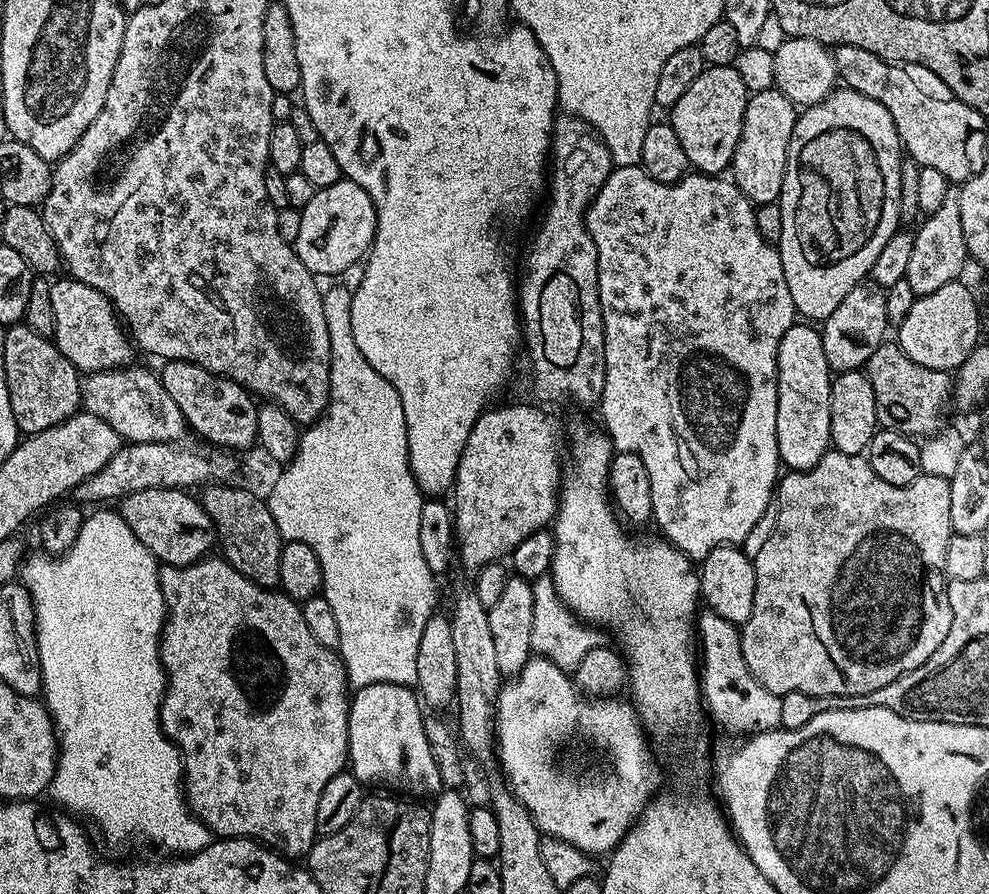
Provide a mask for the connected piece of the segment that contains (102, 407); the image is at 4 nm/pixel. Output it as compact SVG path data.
M137 366L111 368L105 372L89 372L83 377L80 386L80 402L83 411L94 414L106 422L119 434L121 441L130 444L158 442L174 444L183 441L186 425L182 410L174 403L174 398L166 394L159 375L147 372Z

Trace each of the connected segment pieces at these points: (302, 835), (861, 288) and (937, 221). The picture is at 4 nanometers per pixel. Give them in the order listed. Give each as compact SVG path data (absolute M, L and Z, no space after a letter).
M223 558L212 559L197 560L185 568L164 566L159 569L160 589L166 609L164 630L160 638L160 662L164 666L166 677L164 701L160 704L160 726L164 729L164 735L182 753L182 784L186 789L186 803L201 824L205 824L213 834L222 838L247 838L279 852L285 858L304 858L318 839L318 798L322 798L326 782L345 771L349 763L348 671L344 668L337 649L322 646L322 642L318 642L318 638L310 634L310 626L306 626L306 618L302 618L302 607L297 601L279 590L263 588L250 582L250 578L234 570L234 566L230 566Z
M867 283L858 285L846 298L834 314L827 316L822 321L819 329L822 338L822 350L826 352L826 362L833 373L854 372L863 369L867 365L870 354L878 350L878 346L885 343L884 336L890 331L890 325L886 318L886 298L884 292L875 286Z
M950 190L946 198L942 198L942 206L927 213L919 221L914 232L914 250L910 250L910 262L906 266L903 280L910 282L910 290L914 290L917 297L934 294L934 290L960 280L962 276L960 271L963 270L964 263L969 263L969 260L966 238L962 234L960 198L955 191Z

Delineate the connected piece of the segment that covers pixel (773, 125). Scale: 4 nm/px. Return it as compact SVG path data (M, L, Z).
M775 86L749 95L742 134L730 165L730 176L753 205L775 204L780 199L790 134L794 134L797 115L797 105Z

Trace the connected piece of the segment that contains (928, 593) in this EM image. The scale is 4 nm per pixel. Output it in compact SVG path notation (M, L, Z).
M829 450L813 468L805 472L788 470L779 477L778 487L774 493L776 521L774 530L766 542L762 542L762 550L754 557L756 566L756 589L754 590L754 610L750 610L750 618L740 628L740 645L746 658L746 666L750 666L750 674L766 690L775 696L785 696L791 692L801 692L811 696L865 696L874 694L874 690L882 690L890 686L899 676L922 666L938 646L950 634L952 611L946 599L946 584L942 579L928 580L924 584L924 564L943 565L948 543L954 535L950 522L950 479L921 474L910 482L910 486L890 486L890 482L882 482L878 474L868 465L863 455L851 456L835 450Z

